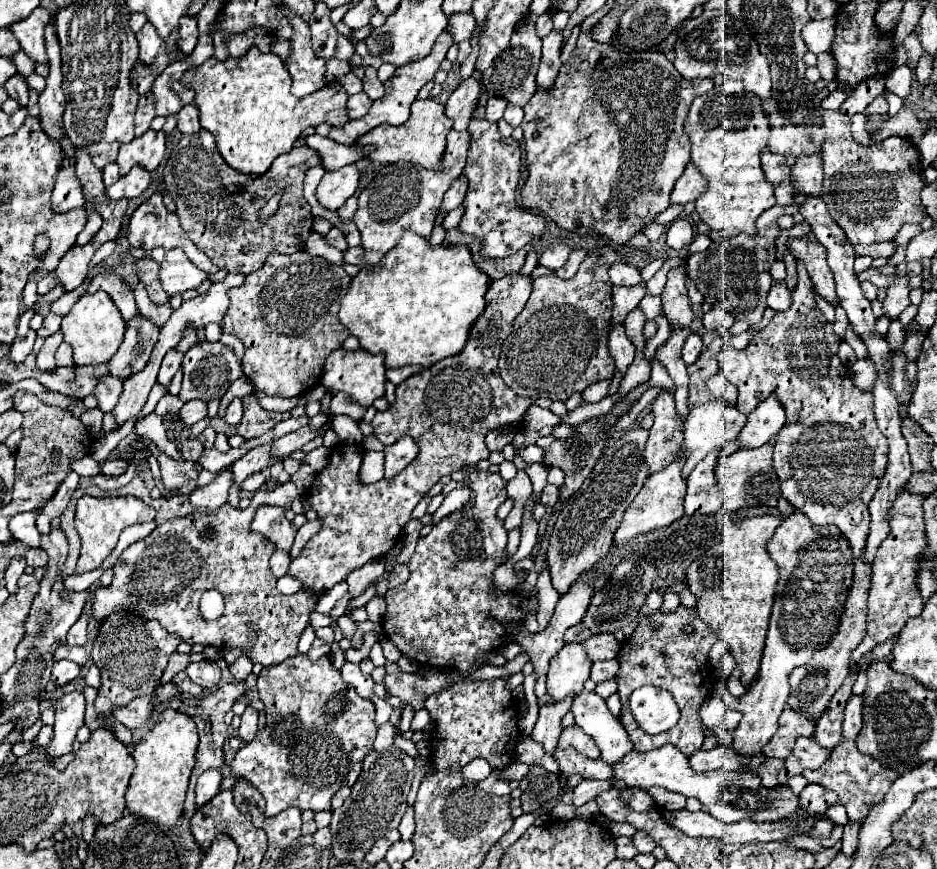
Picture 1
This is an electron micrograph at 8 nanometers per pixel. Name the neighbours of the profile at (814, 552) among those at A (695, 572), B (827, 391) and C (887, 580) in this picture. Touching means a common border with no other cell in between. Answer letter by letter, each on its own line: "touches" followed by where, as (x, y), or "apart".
A: touches (773, 600)
B: touches (828, 525)
C: apart

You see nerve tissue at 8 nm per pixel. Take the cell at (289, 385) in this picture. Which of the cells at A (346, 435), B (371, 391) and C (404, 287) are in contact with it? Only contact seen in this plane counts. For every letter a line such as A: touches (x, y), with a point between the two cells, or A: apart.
A: apart
B: touches (324, 363)
C: touches (339, 308)

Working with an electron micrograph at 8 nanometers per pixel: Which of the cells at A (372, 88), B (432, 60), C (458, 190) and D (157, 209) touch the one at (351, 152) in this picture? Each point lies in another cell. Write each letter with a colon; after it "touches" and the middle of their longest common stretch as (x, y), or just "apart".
A: apart
B: touches (340, 142)
C: apart
D: apart

